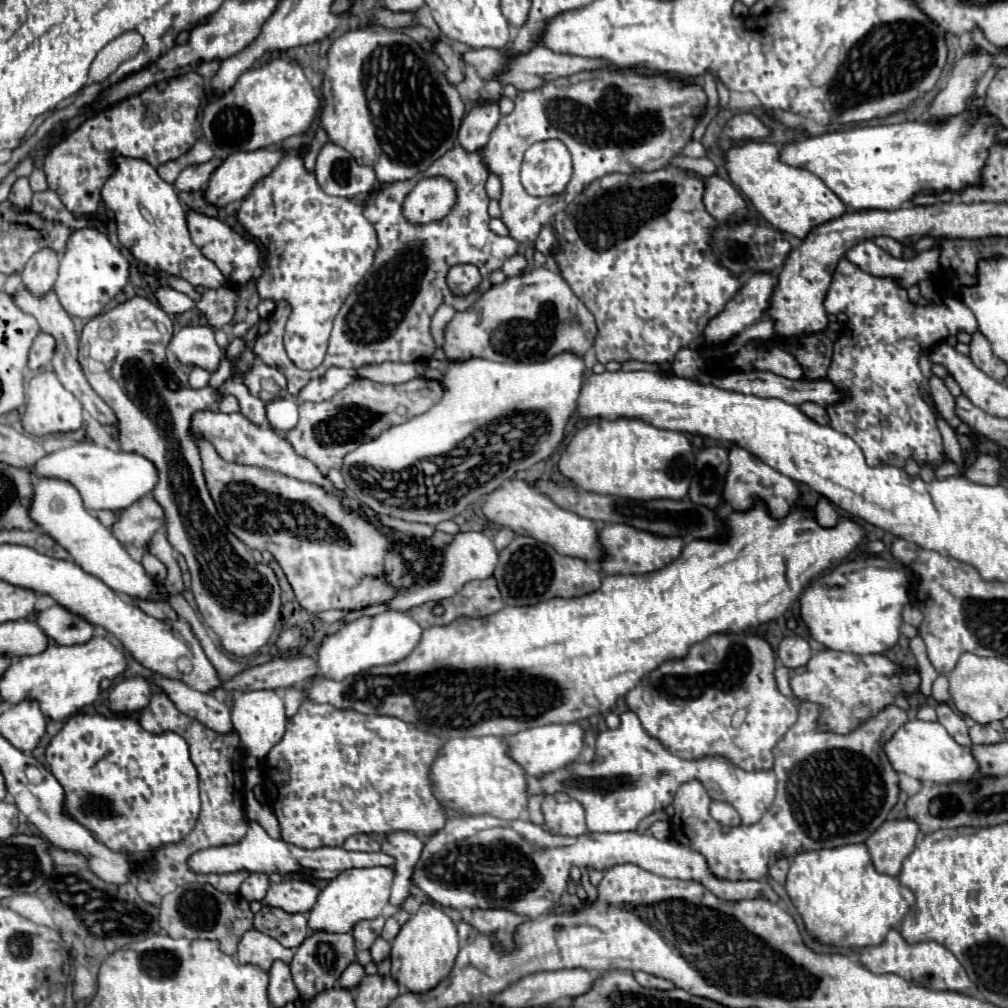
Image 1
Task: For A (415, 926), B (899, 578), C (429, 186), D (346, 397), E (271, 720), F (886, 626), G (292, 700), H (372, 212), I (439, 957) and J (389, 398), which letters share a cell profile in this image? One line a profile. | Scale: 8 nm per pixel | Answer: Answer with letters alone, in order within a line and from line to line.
A I
B F
C
D J
E
G
H

